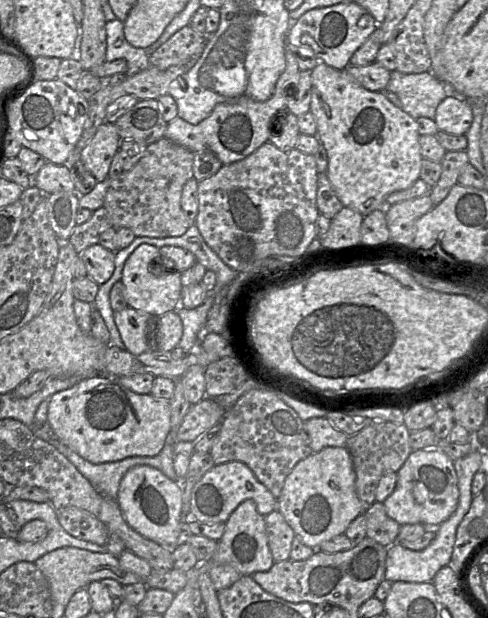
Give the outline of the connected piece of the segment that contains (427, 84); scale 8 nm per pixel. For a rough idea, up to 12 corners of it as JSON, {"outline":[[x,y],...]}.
{"outline":[[391,71],[385,90],[414,119],[434,120],[447,96],[458,96],[430,71]]}

